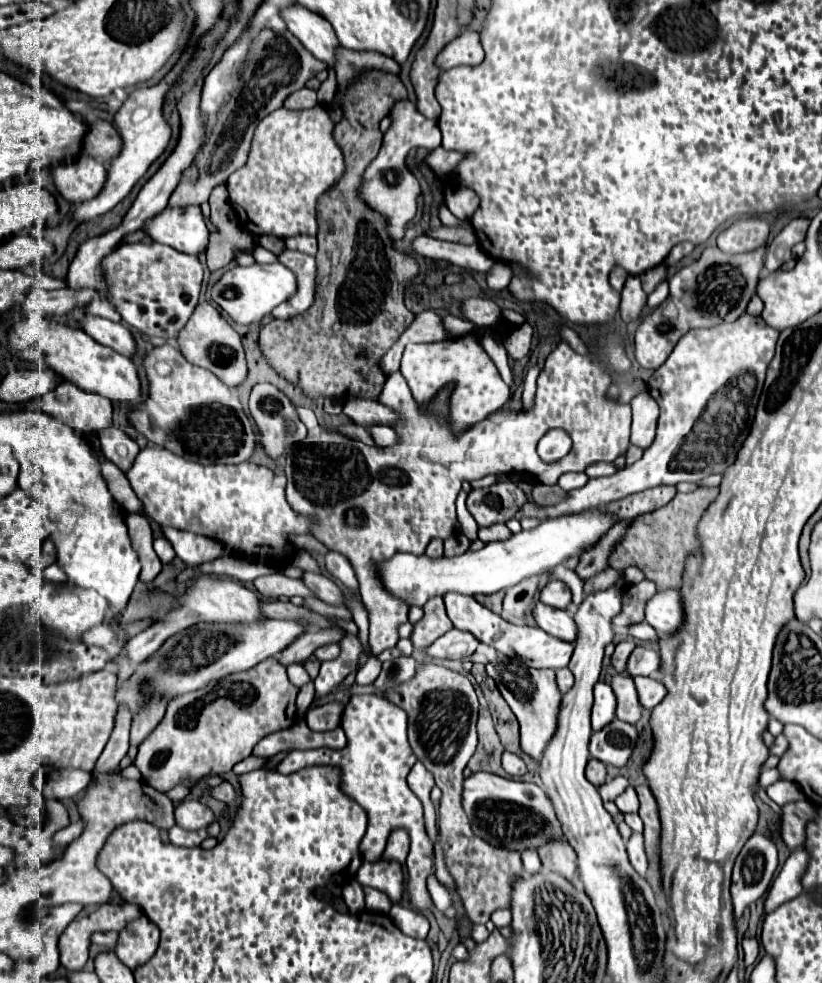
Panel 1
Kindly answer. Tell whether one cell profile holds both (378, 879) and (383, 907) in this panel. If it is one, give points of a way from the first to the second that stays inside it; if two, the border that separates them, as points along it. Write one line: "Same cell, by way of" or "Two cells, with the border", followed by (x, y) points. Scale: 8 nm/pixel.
Two cells, with the border (364, 888), (372, 887), (373, 889), (383, 891), (383, 893), (387, 894), (387, 897), (389, 897), (392, 904)

